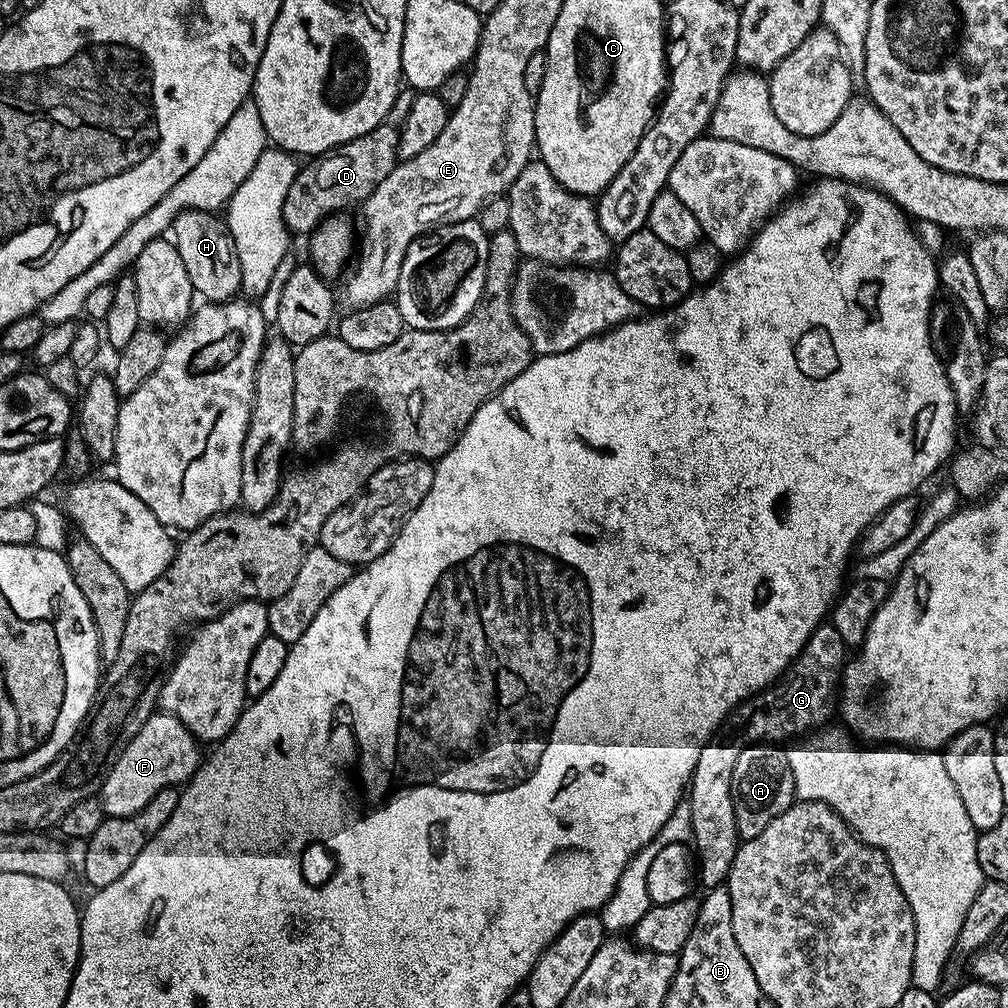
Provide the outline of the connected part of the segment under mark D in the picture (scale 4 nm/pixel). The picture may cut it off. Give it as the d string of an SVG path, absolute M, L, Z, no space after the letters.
M401 90L396 96L394 106L390 106L390 114L374 130L354 138L350 142L340 144L331 152L319 157L312 168L301 167L296 173L294 182L286 196L284 203L284 225L289 233L305 232L311 234L316 231L322 221L333 214L343 213L343 208L363 205L370 193L394 170L398 163L398 142L400 141L400 127L410 114L410 104L414 102L416 92Z

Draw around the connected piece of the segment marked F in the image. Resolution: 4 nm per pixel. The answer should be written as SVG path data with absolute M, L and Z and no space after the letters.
M153 712L146 726L134 734L130 746L122 750L118 762L114 762L110 774L106 774L106 782L100 787L98 795L105 817L126 818L138 814L138 810L142 810L146 802L158 794L158 790L187 784L202 763L199 747L201 745L196 737L186 726L182 726L182 722L178 722L178 718L168 712Z

